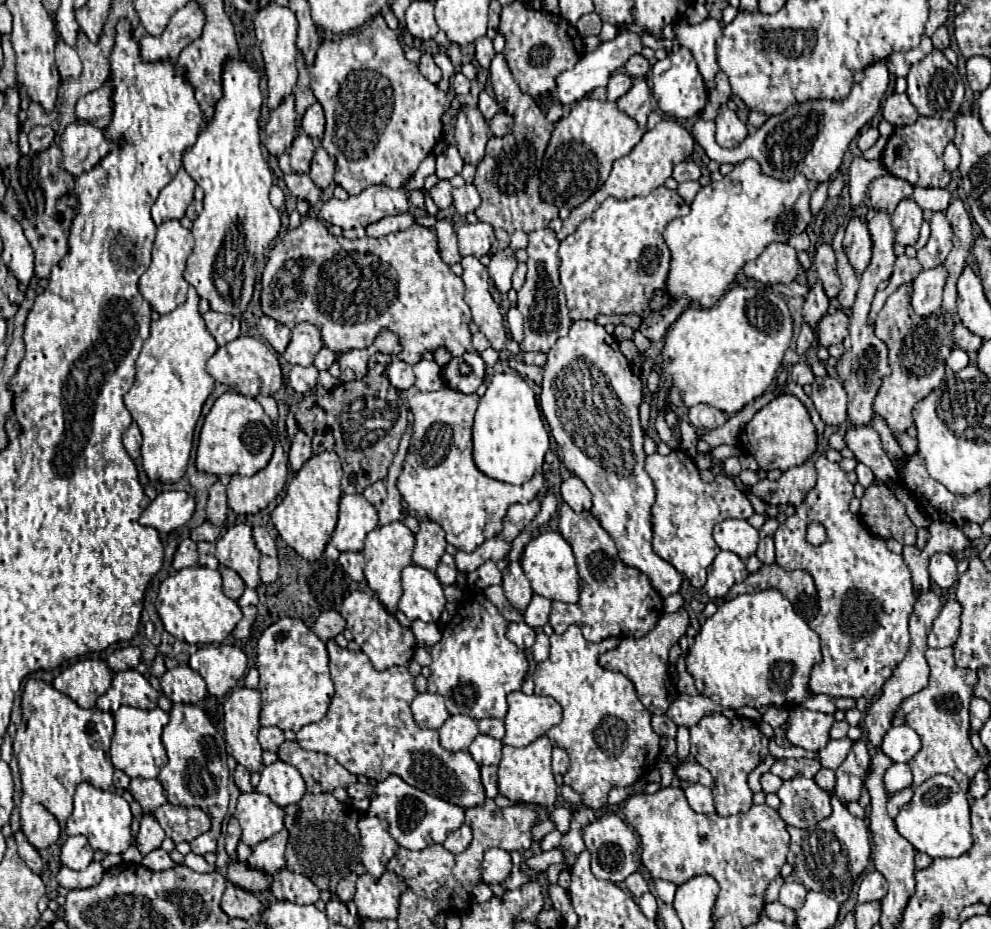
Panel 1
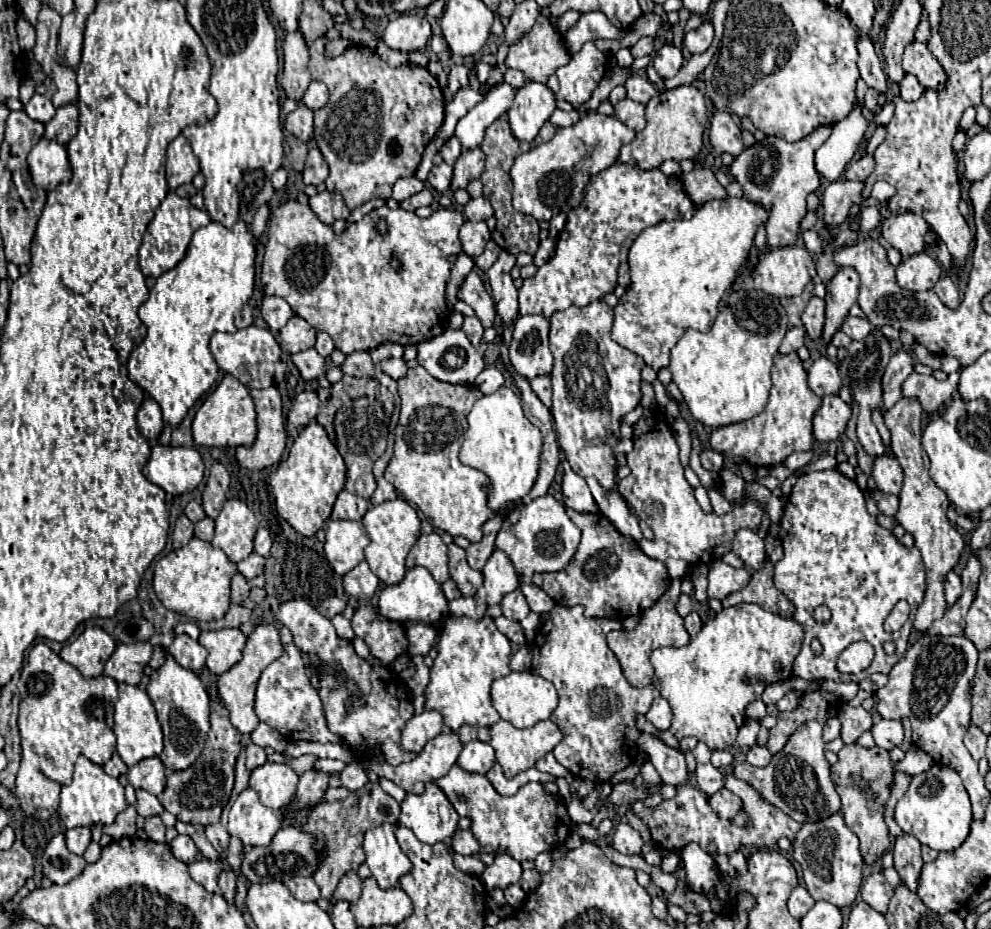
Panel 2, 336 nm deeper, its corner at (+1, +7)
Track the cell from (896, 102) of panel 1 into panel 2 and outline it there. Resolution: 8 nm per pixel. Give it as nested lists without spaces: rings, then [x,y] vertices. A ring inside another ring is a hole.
[[[907,74],[903,80],[901,80],[901,98],[905,100],[905,102],[913,102],[913,100],[917,100],[925,90],[921,88],[921,84],[917,82],[917,78],[913,78],[911,74]]]

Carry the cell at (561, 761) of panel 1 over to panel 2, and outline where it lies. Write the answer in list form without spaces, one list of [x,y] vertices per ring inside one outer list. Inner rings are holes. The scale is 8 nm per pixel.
[[[549,752],[549,754],[545,754],[537,764],[535,764],[535,768],[537,770],[541,770],[541,772],[547,772],[547,774],[551,774],[551,776],[555,776],[555,778],[567,778],[567,770],[555,760],[555,756]]]

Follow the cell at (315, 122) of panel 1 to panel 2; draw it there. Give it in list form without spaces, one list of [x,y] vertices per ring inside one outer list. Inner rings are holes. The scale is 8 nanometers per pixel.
[[[311,82],[305,96],[303,96],[303,104],[311,110],[323,108],[327,104],[327,100],[329,100],[329,92],[323,82]]]

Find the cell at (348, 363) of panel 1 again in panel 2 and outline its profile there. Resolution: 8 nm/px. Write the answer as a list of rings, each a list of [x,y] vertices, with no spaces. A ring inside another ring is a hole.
[[[353,352],[345,358],[341,370],[343,370],[343,374],[355,376],[355,378],[371,378],[375,368],[373,368],[369,352]]]

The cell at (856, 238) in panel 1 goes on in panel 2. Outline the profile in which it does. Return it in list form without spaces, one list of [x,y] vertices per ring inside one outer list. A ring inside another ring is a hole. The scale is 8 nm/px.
[[[839,268],[837,274],[825,286],[827,286],[827,296],[825,296],[827,320],[823,328],[823,340],[827,344],[831,336],[839,330],[845,316],[849,314],[849,308],[857,302],[857,288],[859,288],[857,270]]]

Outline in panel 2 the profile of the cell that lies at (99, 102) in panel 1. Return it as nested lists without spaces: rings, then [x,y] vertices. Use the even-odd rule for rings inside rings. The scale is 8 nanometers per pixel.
[[[65,104],[57,108],[57,114],[51,122],[45,124],[45,138],[67,144],[79,128],[79,110],[77,104]]]

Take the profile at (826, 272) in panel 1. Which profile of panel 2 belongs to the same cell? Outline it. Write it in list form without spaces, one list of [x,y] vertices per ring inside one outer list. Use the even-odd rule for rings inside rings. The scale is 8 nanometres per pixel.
[[[835,180],[831,182],[823,192],[823,222],[829,230],[839,228],[847,216],[849,208],[853,204],[861,204],[861,190],[863,182],[849,182],[849,180]]]

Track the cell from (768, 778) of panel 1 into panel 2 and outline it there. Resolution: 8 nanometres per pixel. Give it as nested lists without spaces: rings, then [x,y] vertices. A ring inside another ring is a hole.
[[[753,746],[749,752],[747,752],[747,762],[751,766],[767,766],[771,760],[771,754],[765,746]]]

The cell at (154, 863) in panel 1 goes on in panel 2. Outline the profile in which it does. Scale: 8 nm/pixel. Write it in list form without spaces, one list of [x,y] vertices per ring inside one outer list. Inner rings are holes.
[[[159,816],[145,818],[145,834],[153,842],[159,842],[159,844],[165,842],[165,826],[163,826],[163,822],[161,822]]]

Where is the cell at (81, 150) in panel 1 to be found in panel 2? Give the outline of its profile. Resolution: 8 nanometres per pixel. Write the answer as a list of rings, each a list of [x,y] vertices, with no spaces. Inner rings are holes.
[[[41,138],[37,146],[29,152],[27,158],[31,178],[37,186],[45,188],[47,192],[53,190],[57,184],[71,180],[71,166],[67,156],[67,146],[59,144],[57,140]]]

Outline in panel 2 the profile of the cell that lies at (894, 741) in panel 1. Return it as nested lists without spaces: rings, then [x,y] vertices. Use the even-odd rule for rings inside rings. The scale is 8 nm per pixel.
[[[879,720],[871,728],[871,734],[875,738],[875,744],[879,748],[885,748],[885,750],[899,748],[903,744],[903,738],[905,738],[903,724],[899,720]]]

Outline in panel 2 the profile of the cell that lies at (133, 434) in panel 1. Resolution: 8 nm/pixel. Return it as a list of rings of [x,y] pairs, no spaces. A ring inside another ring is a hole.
[[[145,398],[145,402],[141,404],[139,412],[137,412],[137,426],[139,432],[145,440],[155,442],[163,430],[163,418],[161,418],[161,408],[157,402],[153,402],[151,398]]]

